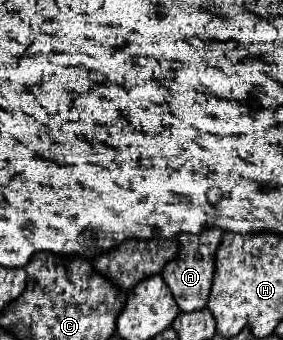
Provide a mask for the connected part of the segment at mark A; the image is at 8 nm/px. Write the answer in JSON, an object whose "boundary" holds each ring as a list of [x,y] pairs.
{"boundary":[[[207,228],[201,234],[181,234],[179,236],[179,254],[175,260],[167,262],[161,276],[169,284],[181,312],[193,312],[207,306],[207,298],[211,292],[213,272],[215,272],[215,252],[221,244],[223,230],[221,228]]]}

